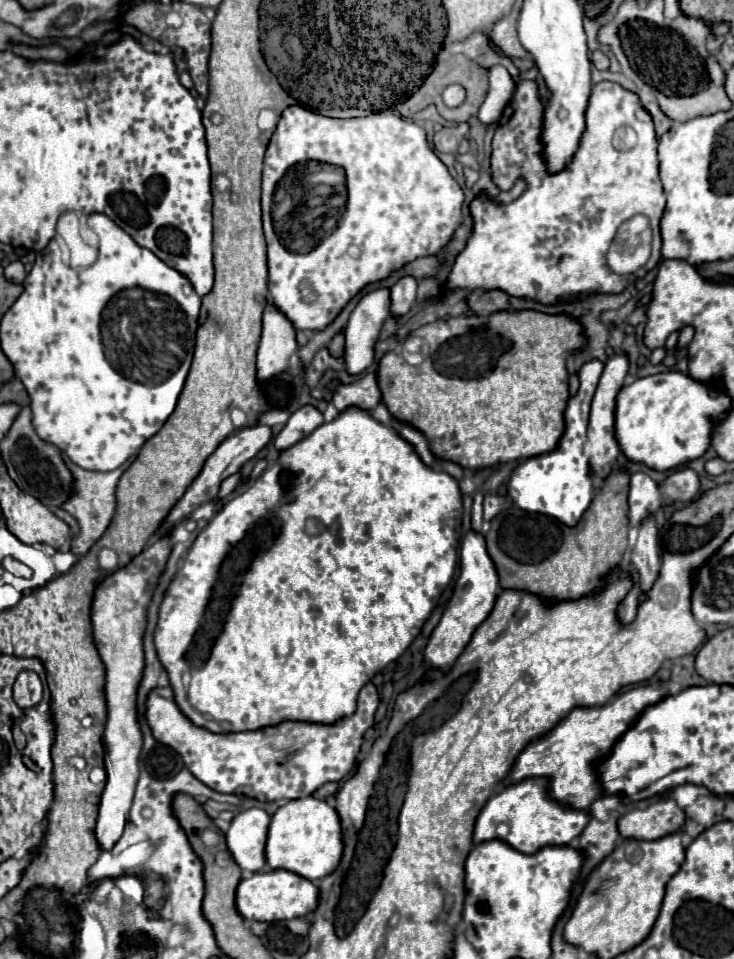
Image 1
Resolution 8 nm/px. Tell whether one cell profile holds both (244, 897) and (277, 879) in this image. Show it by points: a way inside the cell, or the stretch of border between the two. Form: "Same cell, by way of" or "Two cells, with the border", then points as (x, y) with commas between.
Same cell, by way of (253, 894), (261, 884)

